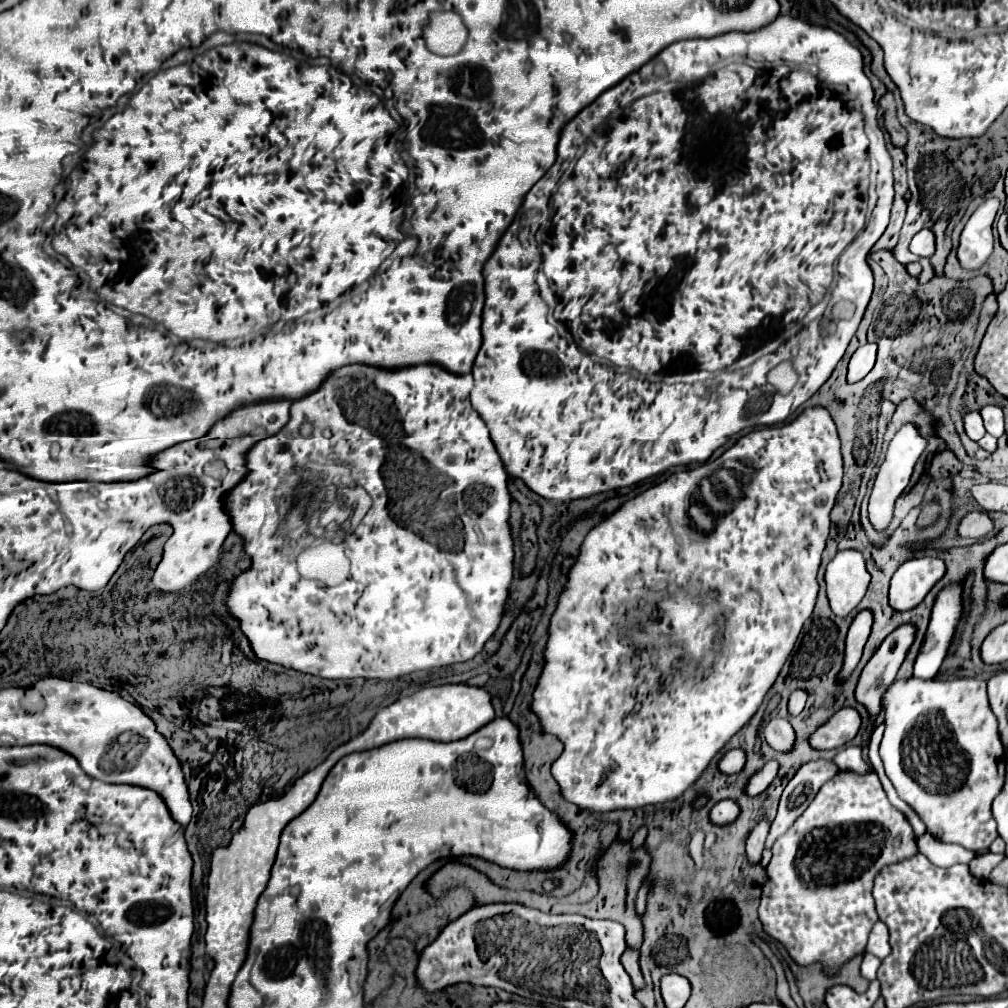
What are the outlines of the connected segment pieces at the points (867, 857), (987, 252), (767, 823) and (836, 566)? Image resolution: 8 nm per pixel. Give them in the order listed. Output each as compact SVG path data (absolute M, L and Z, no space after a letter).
M839 772L833 780L821 786L809 808L773 844L773 858L767 866L767 882L763 884L759 904L763 930L779 940L797 964L807 966L811 962L821 962L827 972L835 972L843 962L865 952L869 932L879 920L871 896L875 874L883 866L915 854L917 844L913 828L905 816L889 804L879 776L875 772L865 776Z
M997 198L985 200L965 224L959 246L959 264L965 270L979 270L993 254L993 220L999 208Z
M763 816L757 826L753 828L751 836L747 838L747 856L749 856L749 862L759 862L761 860L761 852L765 848L765 838L767 838L767 832L771 828L771 820L767 820L767 816Z
M841 550L825 570L827 598L835 616L845 618L863 600L869 586L865 560L857 550Z

